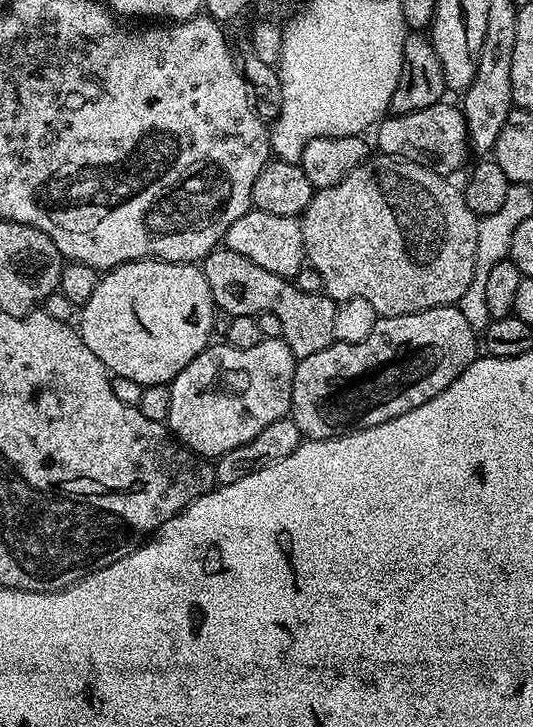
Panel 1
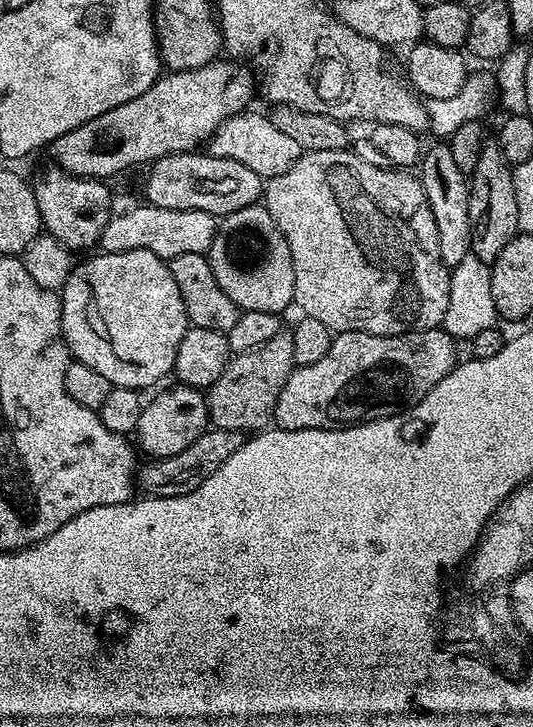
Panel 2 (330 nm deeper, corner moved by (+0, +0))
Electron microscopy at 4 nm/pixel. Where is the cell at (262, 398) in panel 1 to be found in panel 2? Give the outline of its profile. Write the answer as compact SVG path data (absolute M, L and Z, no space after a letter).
M177 383L176 388L160 392L152 401L144 404L134 433L135 443L145 457L161 460L174 454L182 454L190 442L194 442L209 427L208 401L199 388L187 388Z

